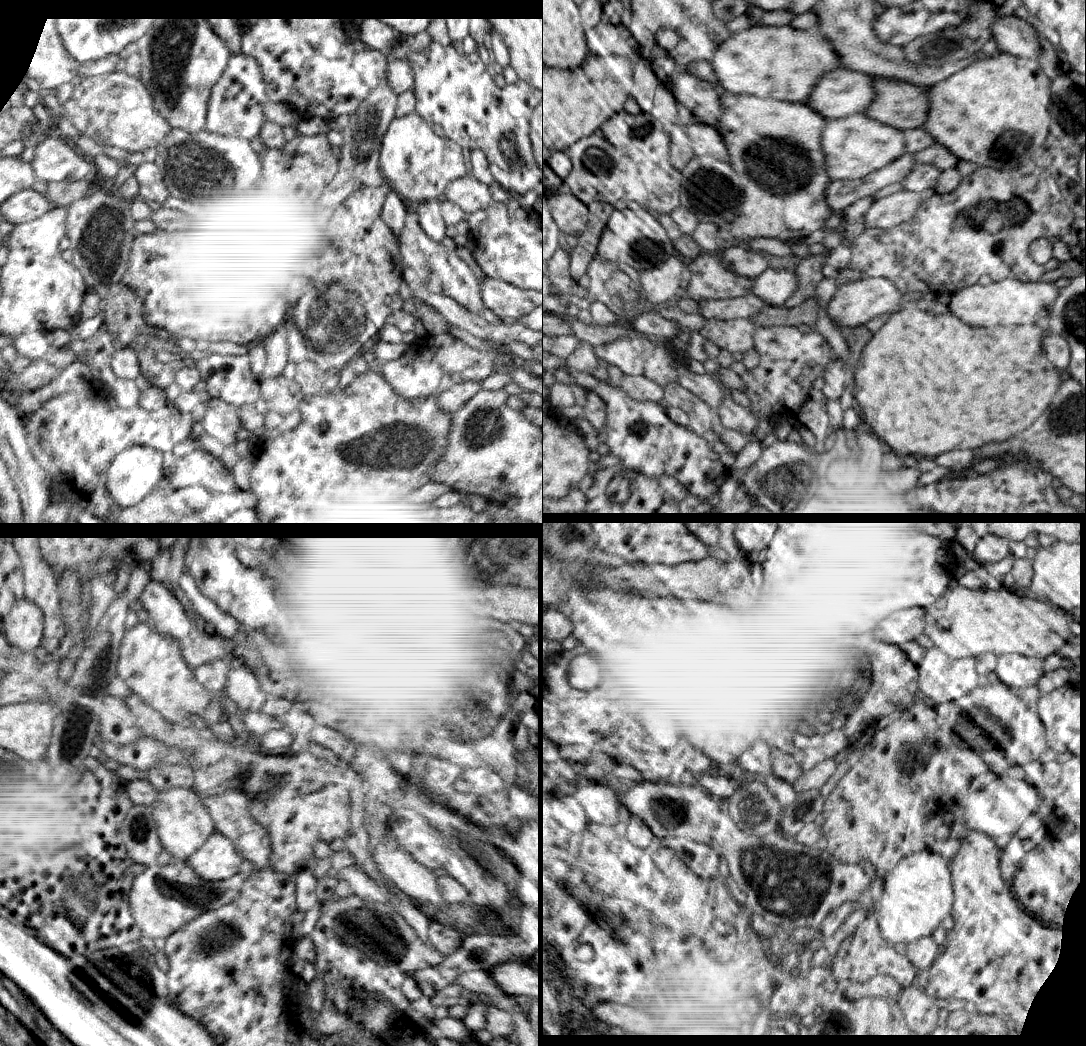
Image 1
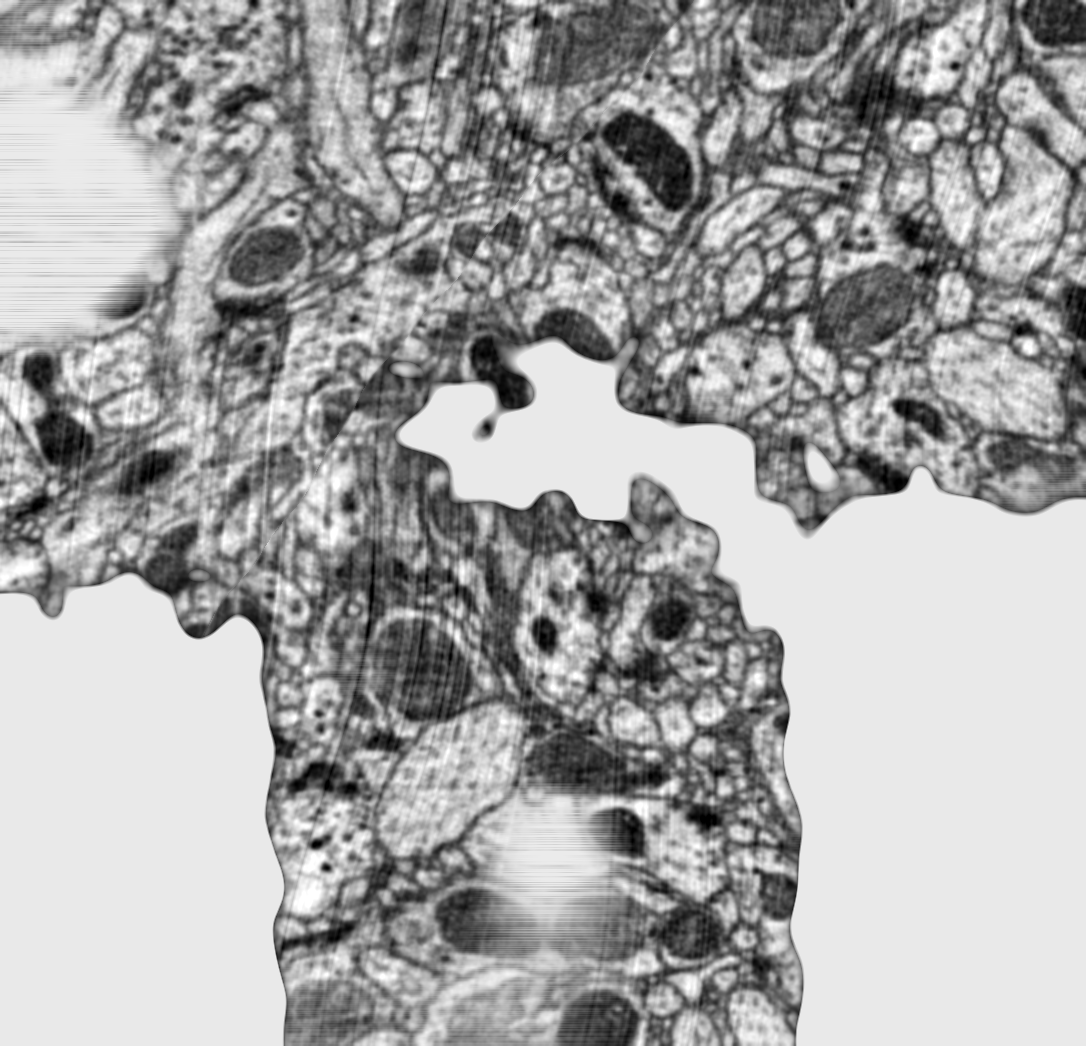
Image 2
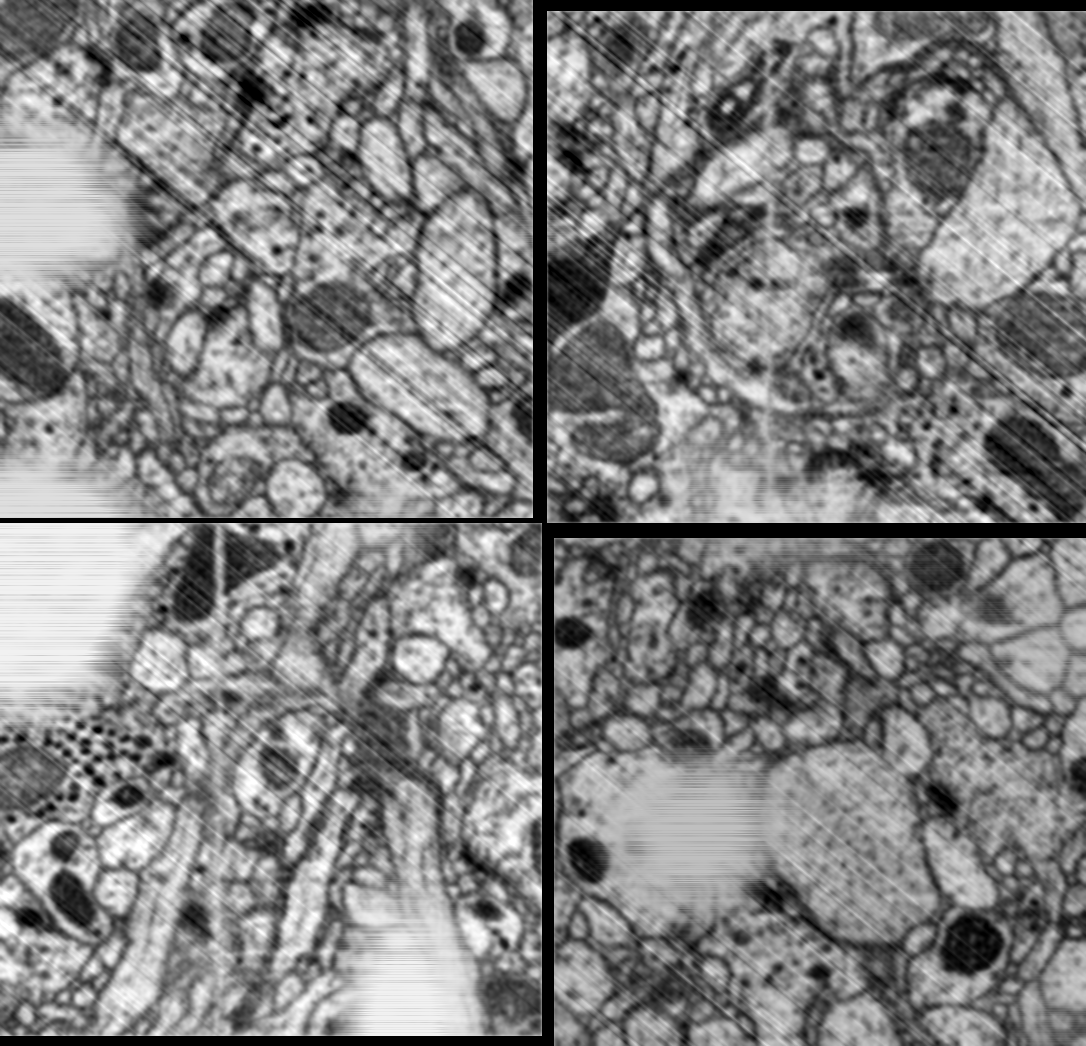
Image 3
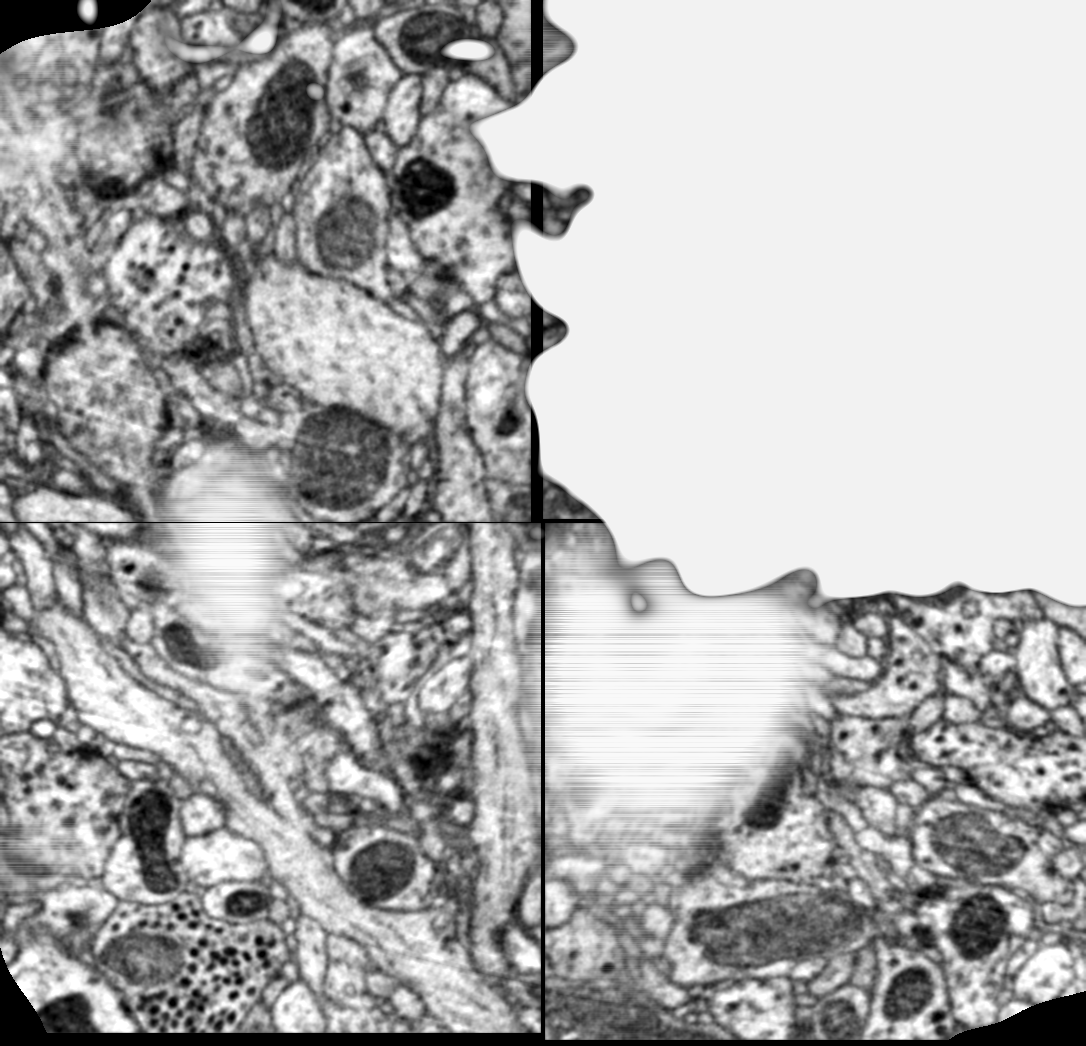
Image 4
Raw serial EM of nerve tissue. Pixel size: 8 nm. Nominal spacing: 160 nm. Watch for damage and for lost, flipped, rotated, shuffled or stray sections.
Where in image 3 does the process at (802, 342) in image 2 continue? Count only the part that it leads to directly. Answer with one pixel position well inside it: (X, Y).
(266, 313)

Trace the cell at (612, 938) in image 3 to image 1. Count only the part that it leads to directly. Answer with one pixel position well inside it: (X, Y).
(907, 624)

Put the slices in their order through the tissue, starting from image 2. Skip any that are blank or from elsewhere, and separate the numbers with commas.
2, 4, 3, 1

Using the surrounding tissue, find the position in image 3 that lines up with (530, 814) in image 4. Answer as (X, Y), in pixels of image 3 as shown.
(423, 750)

